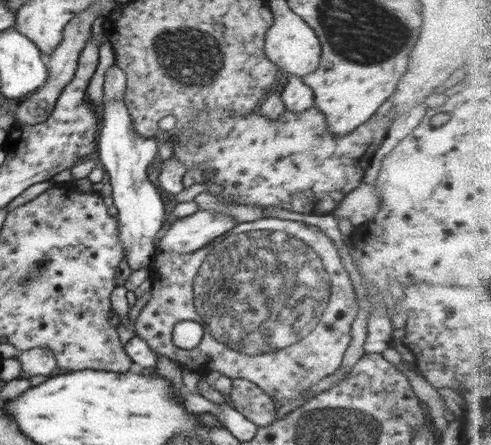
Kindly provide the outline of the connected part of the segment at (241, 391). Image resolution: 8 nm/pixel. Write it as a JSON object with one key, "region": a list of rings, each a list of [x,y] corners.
{"region":[[[243,378],[232,381],[230,404],[258,427],[270,426],[276,420],[273,399],[257,384]]]}

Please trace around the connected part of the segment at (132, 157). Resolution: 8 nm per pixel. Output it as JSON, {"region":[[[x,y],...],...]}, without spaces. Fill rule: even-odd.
{"region":[[[111,100],[104,104],[104,121],[97,135],[98,156],[108,172],[108,182],[112,186],[112,200],[118,210],[117,225],[120,233],[120,245],[128,266],[132,271],[149,267],[156,254],[154,239],[164,226],[167,215],[160,189],[152,185],[146,174],[146,168],[153,164],[158,154],[158,143],[155,138],[140,136],[132,124],[126,103],[121,100]]]}

